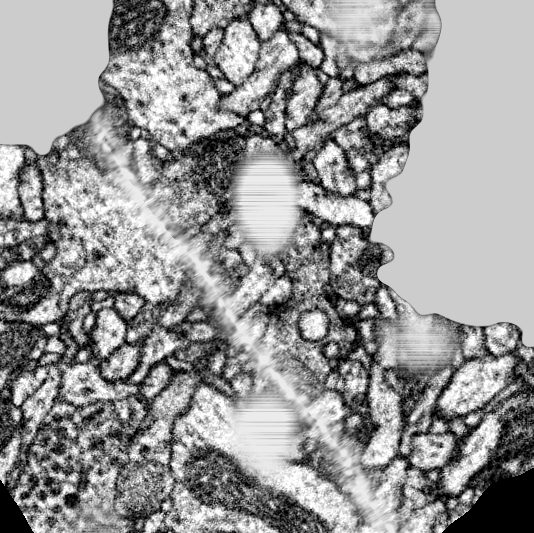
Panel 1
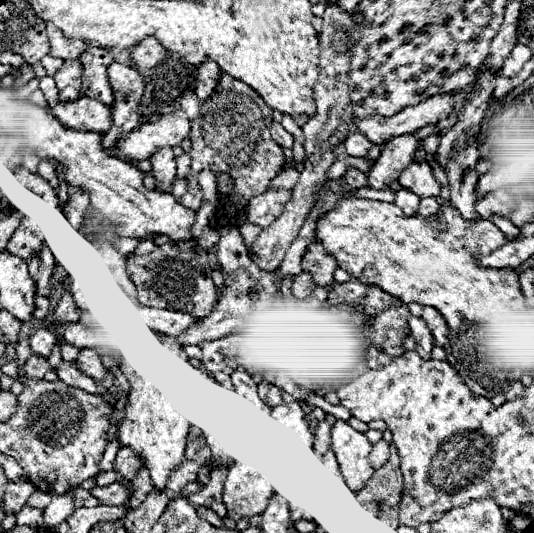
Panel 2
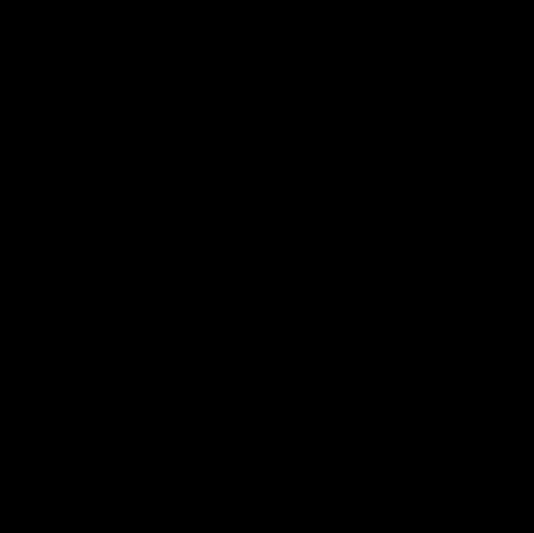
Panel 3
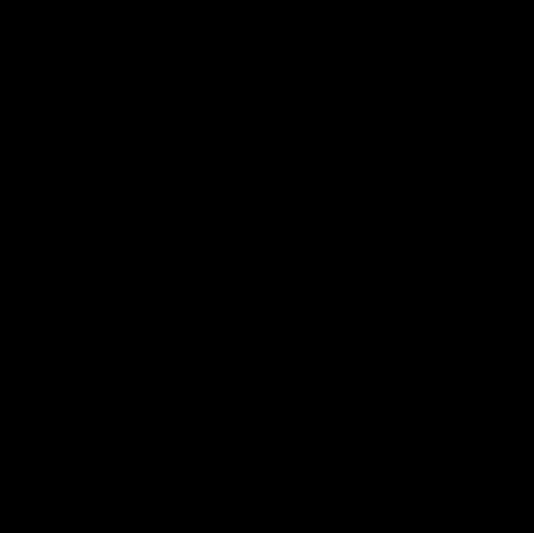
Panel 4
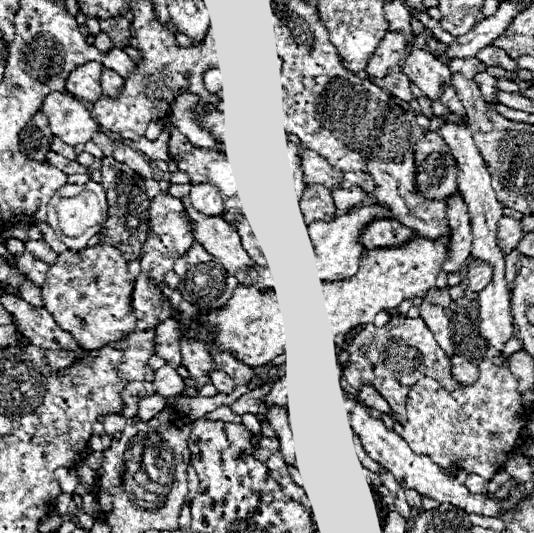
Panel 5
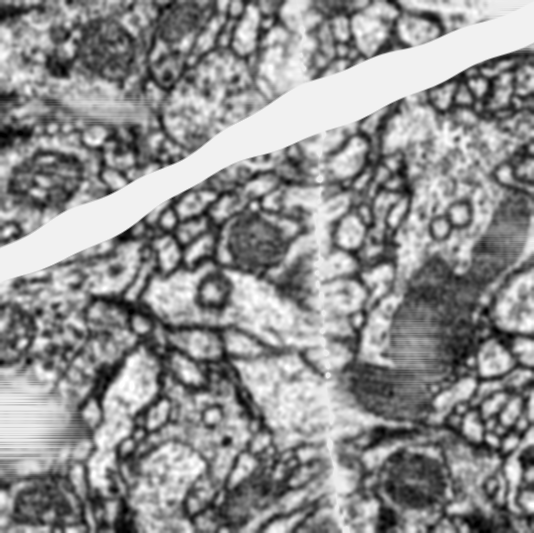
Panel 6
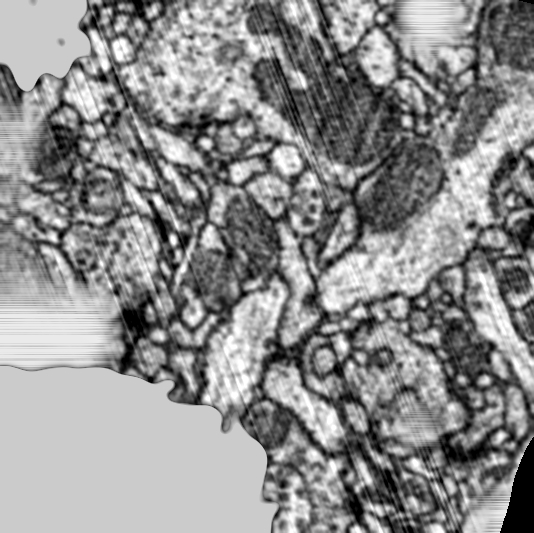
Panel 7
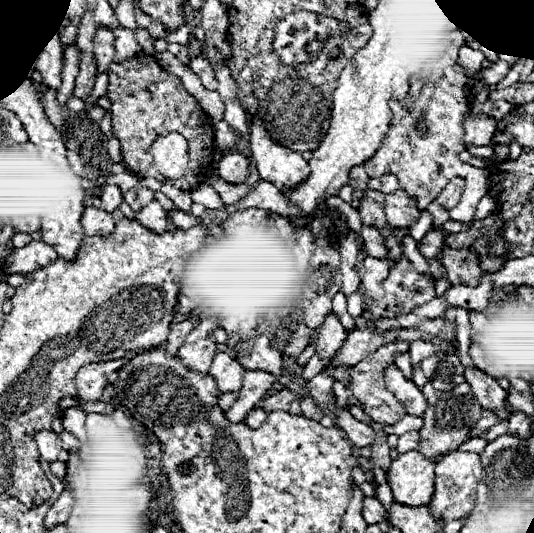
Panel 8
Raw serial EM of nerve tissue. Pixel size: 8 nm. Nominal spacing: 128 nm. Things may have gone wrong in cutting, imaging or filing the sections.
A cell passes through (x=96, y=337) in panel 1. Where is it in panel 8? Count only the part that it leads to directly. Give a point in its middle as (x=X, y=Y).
(x=400, y=214)

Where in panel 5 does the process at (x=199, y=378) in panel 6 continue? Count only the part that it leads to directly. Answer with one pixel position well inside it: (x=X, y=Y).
(x=280, y=392)

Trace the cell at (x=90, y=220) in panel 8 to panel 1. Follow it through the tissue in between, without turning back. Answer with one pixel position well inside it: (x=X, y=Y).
(x=431, y=451)

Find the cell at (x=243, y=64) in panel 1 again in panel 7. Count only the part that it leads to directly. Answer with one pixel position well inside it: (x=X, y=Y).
(x=92, y=96)

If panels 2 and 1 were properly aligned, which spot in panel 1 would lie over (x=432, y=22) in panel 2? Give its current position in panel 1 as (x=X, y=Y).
(x=80, y=456)

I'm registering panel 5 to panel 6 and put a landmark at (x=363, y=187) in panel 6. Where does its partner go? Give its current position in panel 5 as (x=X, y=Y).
(x=166, y=169)

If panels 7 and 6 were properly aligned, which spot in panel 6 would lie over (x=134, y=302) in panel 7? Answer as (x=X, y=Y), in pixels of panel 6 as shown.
(x=195, y=139)

